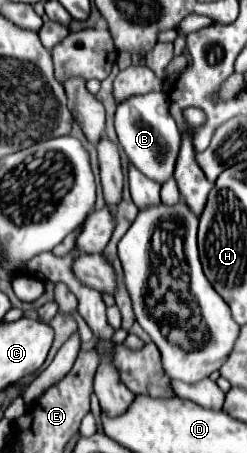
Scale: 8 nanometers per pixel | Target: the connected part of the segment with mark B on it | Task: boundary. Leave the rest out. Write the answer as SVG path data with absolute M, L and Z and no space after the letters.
M160 91L132 95L124 99L116 109L116 133L120 145L138 169L158 183L164 183L174 173L174 163L180 149L180 131L174 117L170 115L168 98Z

